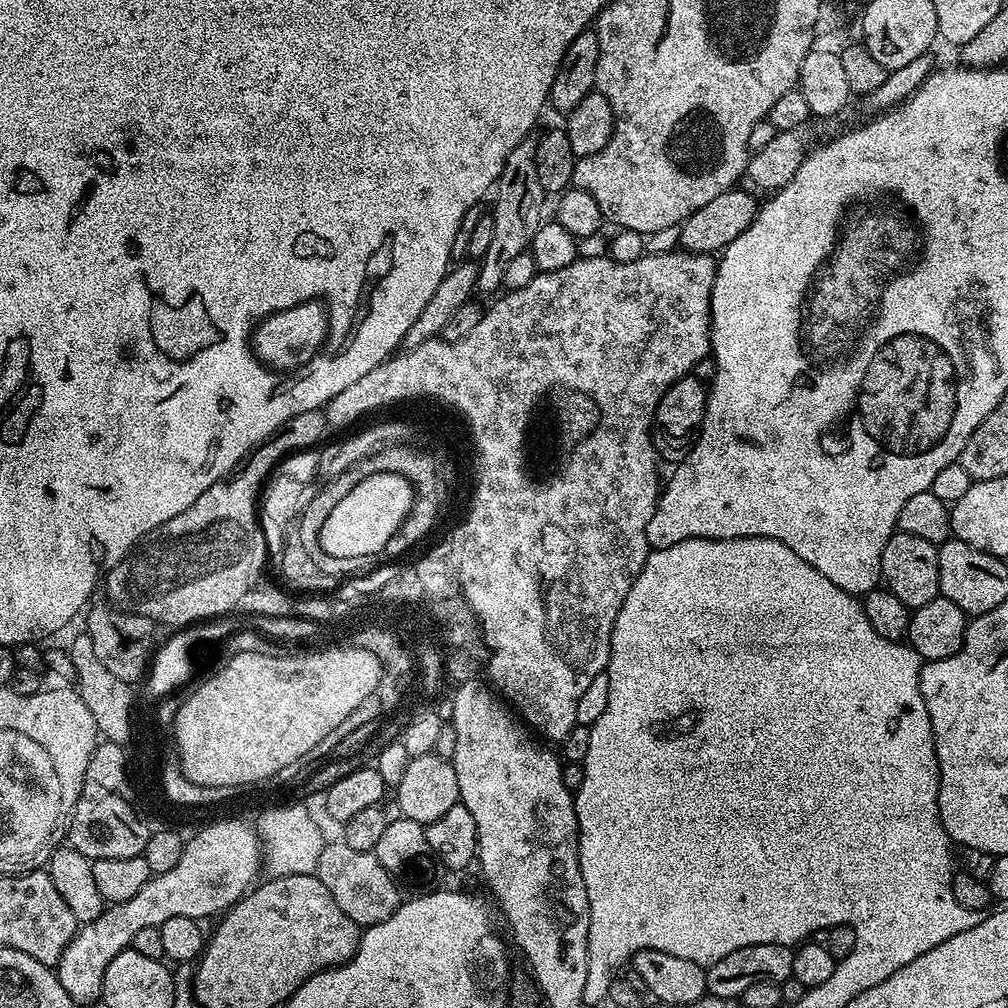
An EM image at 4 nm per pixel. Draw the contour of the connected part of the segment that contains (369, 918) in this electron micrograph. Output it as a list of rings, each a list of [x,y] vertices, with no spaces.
[[[343,842],[325,843],[314,874],[322,886],[330,890],[330,898],[338,902],[342,914],[361,926],[377,924],[390,918],[390,914],[394,914],[402,903],[402,895],[392,881],[395,880],[393,873],[385,870],[382,862],[378,862],[375,851],[362,853],[352,850]]]

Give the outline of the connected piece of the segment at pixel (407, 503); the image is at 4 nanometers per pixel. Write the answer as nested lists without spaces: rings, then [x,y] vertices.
[[[376,473],[358,482],[350,494],[341,495],[336,500],[330,518],[322,522],[319,551],[334,558],[376,558],[385,551],[387,542],[399,529],[412,509],[413,486],[407,477],[398,473]]]

